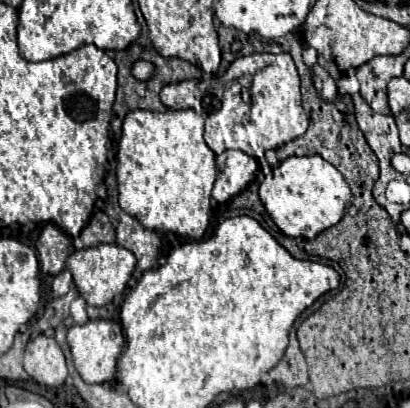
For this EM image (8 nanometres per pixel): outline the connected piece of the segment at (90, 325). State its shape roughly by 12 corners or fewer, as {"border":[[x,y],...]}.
{"border":[[119,322],[71,326],[73,364],[87,384],[115,376],[123,350]]}

